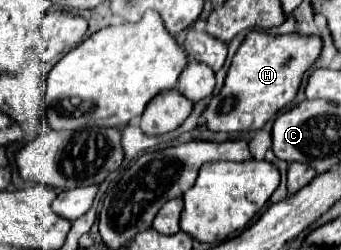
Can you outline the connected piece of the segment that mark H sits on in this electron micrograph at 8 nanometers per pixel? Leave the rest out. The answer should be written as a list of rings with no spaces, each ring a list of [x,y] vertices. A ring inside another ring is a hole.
[[[251,31],[237,49],[221,91],[211,97],[203,111],[205,127],[209,131],[245,133],[261,129],[271,117],[285,109],[297,95],[303,73],[315,63],[321,53],[319,37],[269,35],[263,31]]]

